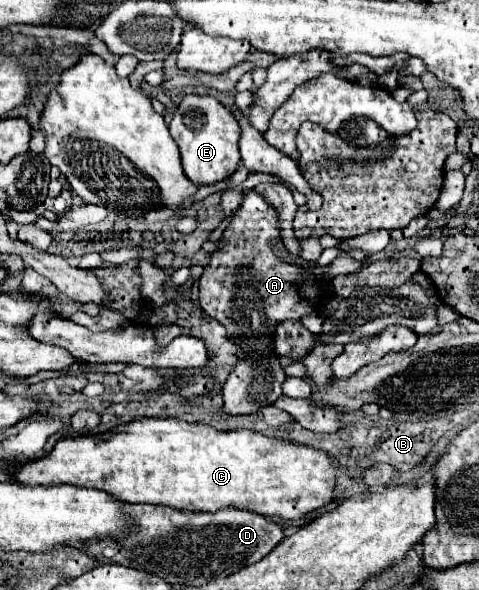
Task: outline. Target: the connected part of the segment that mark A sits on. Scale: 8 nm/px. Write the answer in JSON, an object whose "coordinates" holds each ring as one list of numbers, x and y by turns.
{"coordinates":[[254,190,244,192,242,206,236,210,230,228,220,240,220,250,212,254,212,260,200,278,198,300,202,310,226,326,244,356,244,360,232,368,226,384,222,386,222,410,230,416,256,414,260,408,274,404,282,396,286,374,274,354,274,330,282,320,300,320,314,312,320,296,332,292,332,284,328,280,308,274,302,266,280,262,270,248,270,242,278,238,280,230,276,210]]}

